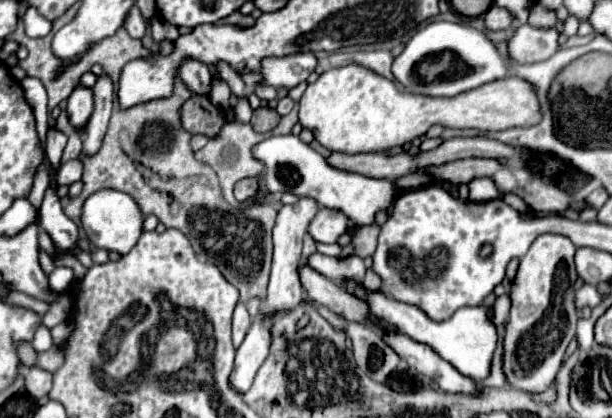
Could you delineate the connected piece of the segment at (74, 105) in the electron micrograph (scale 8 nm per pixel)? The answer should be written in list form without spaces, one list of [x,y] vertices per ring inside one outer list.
[[[77,86],[71,96],[67,98],[67,116],[73,128],[79,130],[79,126],[87,126],[87,118],[91,116],[91,106],[93,106],[93,94],[85,86]]]

